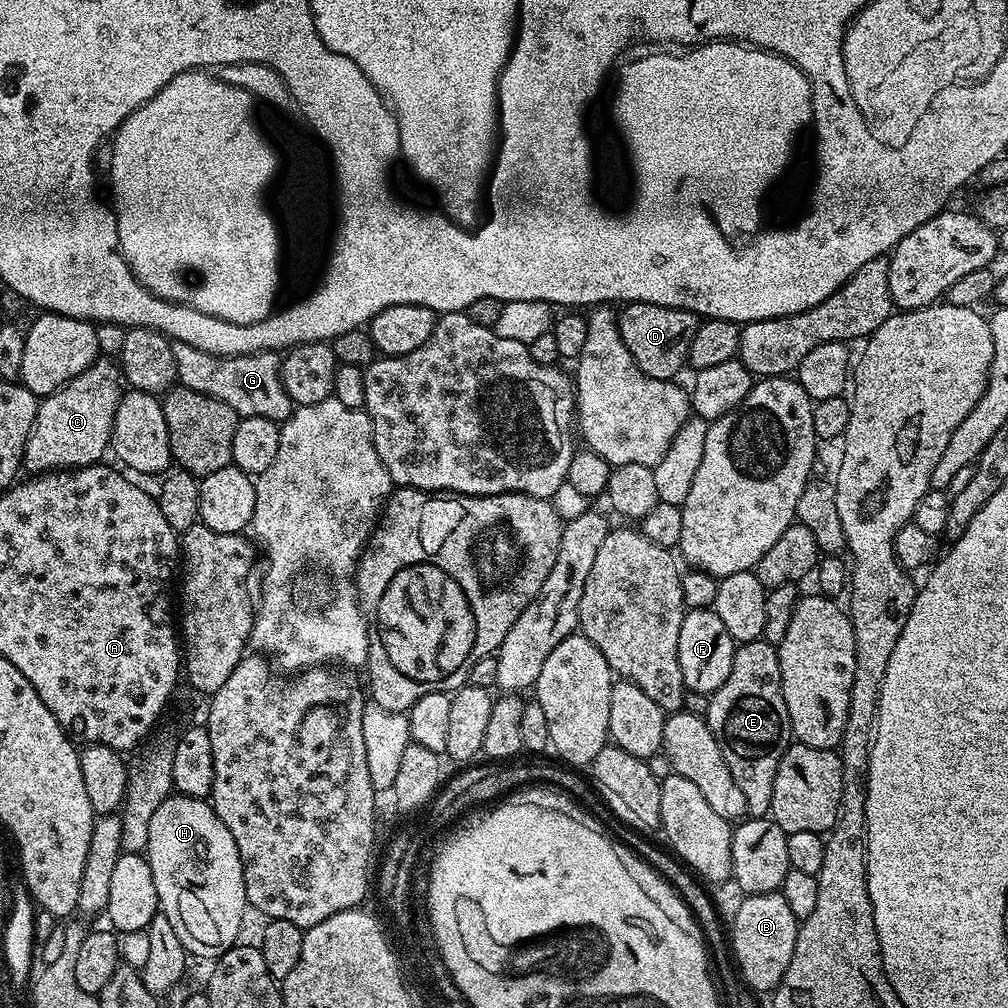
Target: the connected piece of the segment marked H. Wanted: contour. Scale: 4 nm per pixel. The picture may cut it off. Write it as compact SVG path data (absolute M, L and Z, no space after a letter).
M171 794L165 798L150 821L146 859L150 874L154 874L154 890L158 890L159 911L174 926L174 934L182 938L185 952L196 956L219 958L241 939L244 908L249 907L244 881L244 863L234 846L234 834L226 830L222 818L212 809L207 799Z

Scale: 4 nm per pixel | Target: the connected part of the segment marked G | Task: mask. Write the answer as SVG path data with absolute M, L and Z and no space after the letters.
M177 340L172 341L172 349L176 379L183 387L198 390L198 394L206 394L210 398L218 398L218 402L226 402L226 406L230 406L230 410L234 410L241 418L257 416L283 422L292 417L294 405L280 377L281 353L255 352L245 356L219 356L206 354L206 350L197 350Z

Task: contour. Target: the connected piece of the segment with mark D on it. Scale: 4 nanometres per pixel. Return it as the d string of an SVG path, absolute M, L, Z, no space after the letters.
M639 302L629 303L621 308L624 309L619 309L618 319L622 342L626 342L626 350L630 350L636 365L650 374L650 378L671 380L679 377L680 367L688 364L690 342L700 328L701 317L681 308Z

